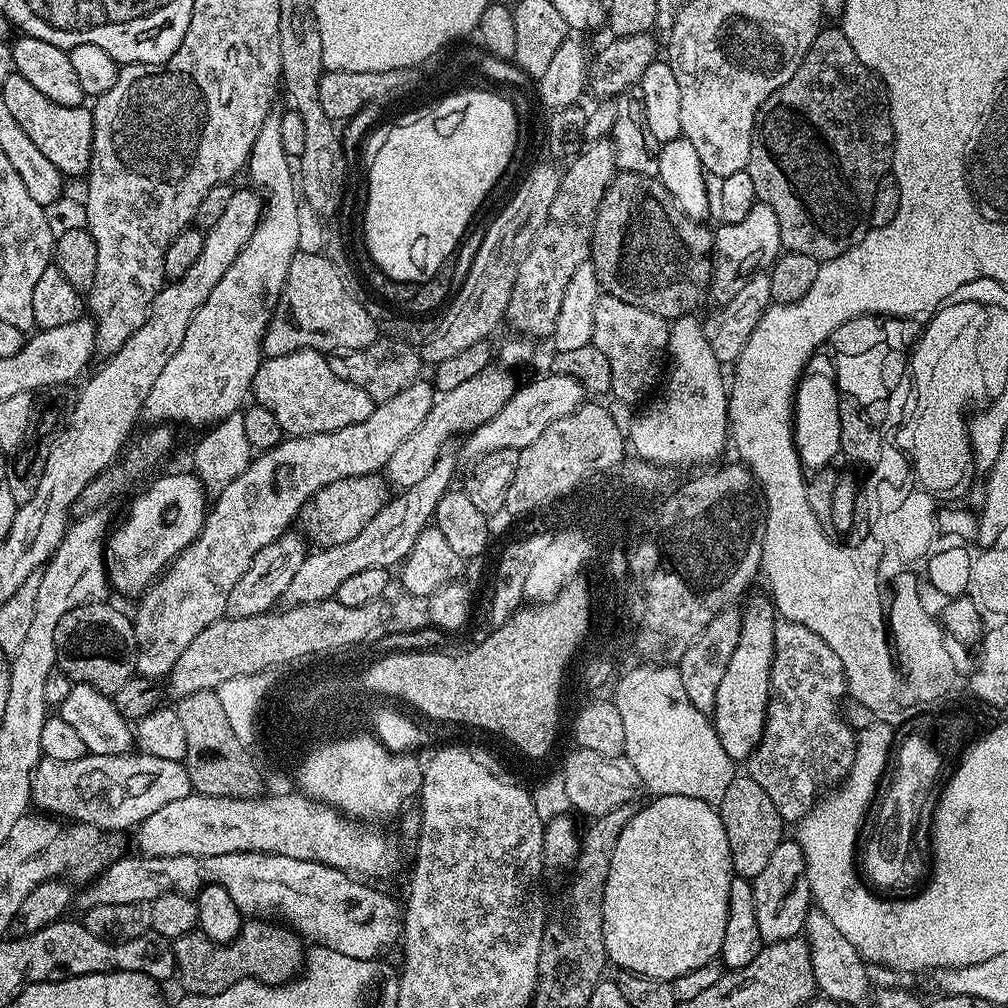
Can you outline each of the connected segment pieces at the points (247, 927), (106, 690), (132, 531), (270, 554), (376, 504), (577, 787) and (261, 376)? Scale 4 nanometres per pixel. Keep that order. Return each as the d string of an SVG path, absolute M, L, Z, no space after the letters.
M264 918L245 919L240 936L228 944L216 944L199 930L173 940L176 976L183 991L194 996L209 996L230 990L239 980L254 979L273 985L289 983L306 963L306 948L291 928L275 928L272 924L275 923Z
M112 602L87 604L81 608L70 610L64 615L62 622L58 622L58 630L54 630L54 646L56 647L56 667L68 675L75 684L85 684L100 691L102 695L111 697L118 690L122 690L125 682L130 682L136 670L136 635L132 629L133 621L128 620L112 605Z
M176 472L173 476L160 476L132 505L124 516L120 525L111 529L104 550L104 563L108 565L108 583L113 589L116 588L124 596L139 598L156 583L164 574L165 568L176 557L186 550L198 538L198 534L204 525L206 515L206 503L204 495L206 489L200 482L199 476L184 472Z
M295 530L283 532L274 542L270 542L270 546L262 546L262 550L254 554L246 574L234 582L230 595L226 598L225 617L254 618L263 612L273 611L281 603L286 586L290 586L294 573L298 571L298 566L302 566L306 555L306 540L301 533L300 536Z
M371 474L342 478L325 488L319 488L311 500L307 500L299 514L299 523L308 527L306 536L313 545L329 548L338 546L338 542L350 542L358 534L358 530L365 528L388 503L390 499L390 484L383 475Z
M573 747L573 752L564 760L562 775L566 782L566 798L573 809L585 812L588 818L595 818L614 810L623 804L633 803L642 792L637 770L623 756L598 754L595 750Z
M309 348L291 352L285 356L267 357L258 366L254 400L266 410L270 410L270 414L274 414L274 418L278 418L281 433L288 436L313 436L323 432L342 430L342 426L354 426L354 422L362 422L366 418L370 418L374 407L374 402L370 398L370 394L366 394L366 390L358 390L358 386L346 382L346 378L338 378L338 374L334 374L334 370L330 370L328 356Z

